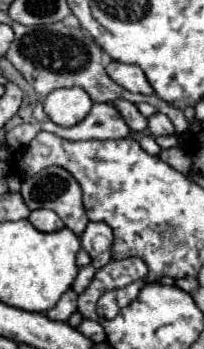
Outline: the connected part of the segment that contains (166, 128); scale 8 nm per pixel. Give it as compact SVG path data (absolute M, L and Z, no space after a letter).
M157 113L157 115L153 115L153 117L149 119L149 131L151 131L153 137L157 137L157 135L175 135L173 123L171 123L169 117L163 115L163 113Z

